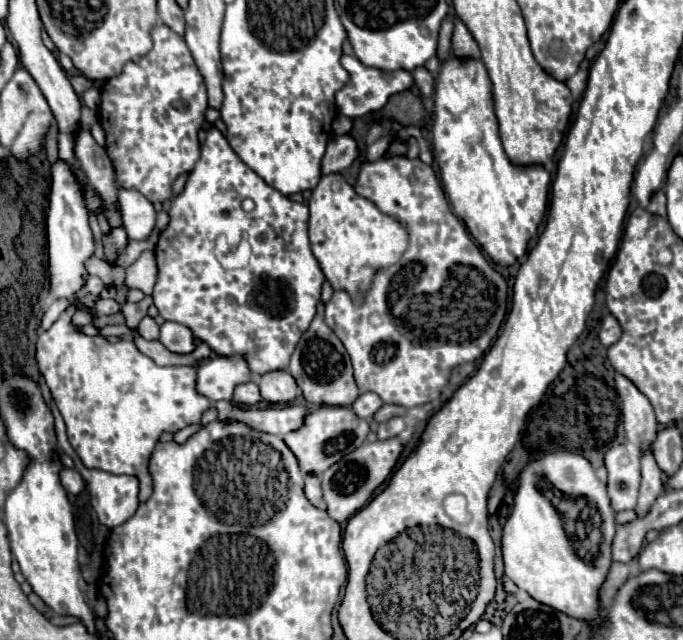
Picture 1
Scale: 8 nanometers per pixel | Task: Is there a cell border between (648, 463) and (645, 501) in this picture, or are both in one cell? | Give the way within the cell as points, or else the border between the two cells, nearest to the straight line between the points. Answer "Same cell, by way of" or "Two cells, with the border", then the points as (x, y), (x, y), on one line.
Same cell, by way of (644, 482)

